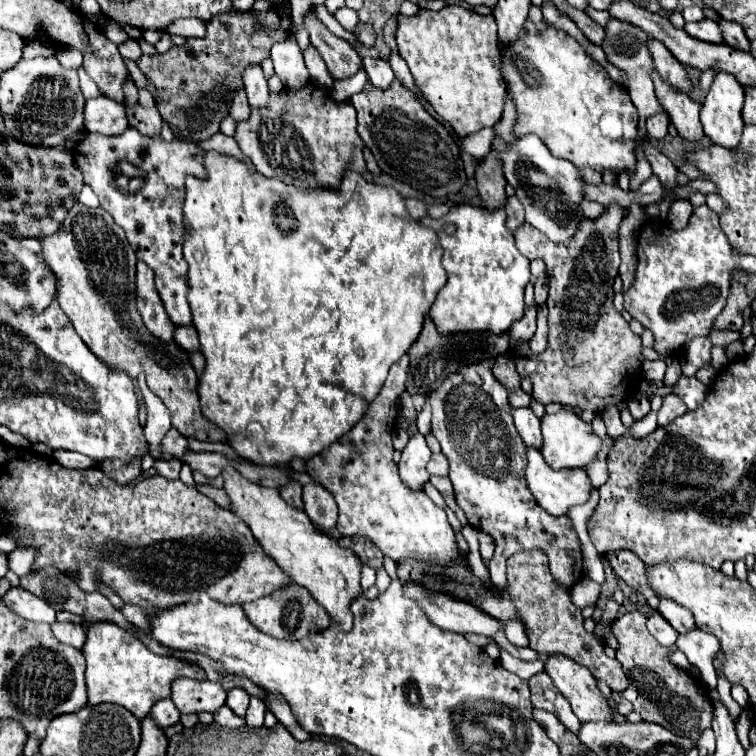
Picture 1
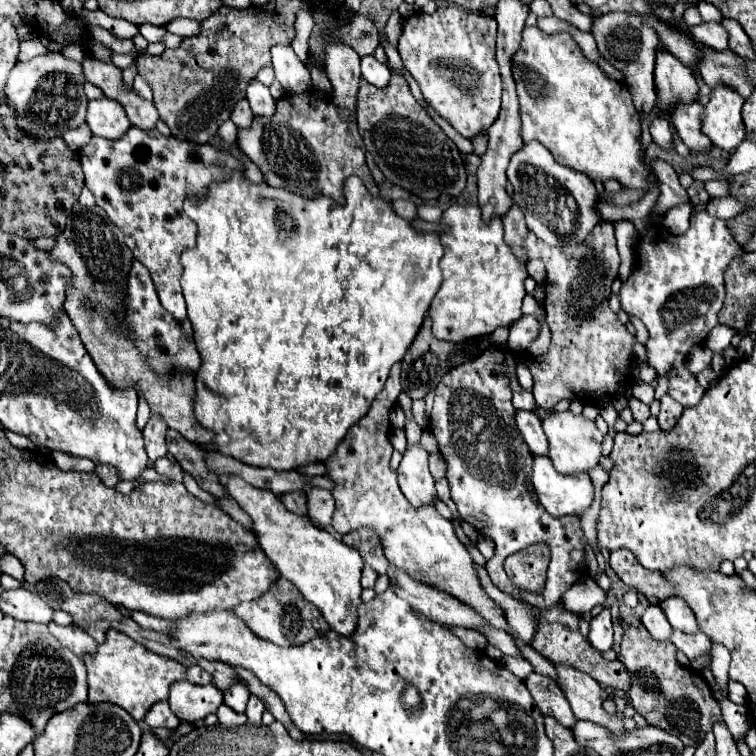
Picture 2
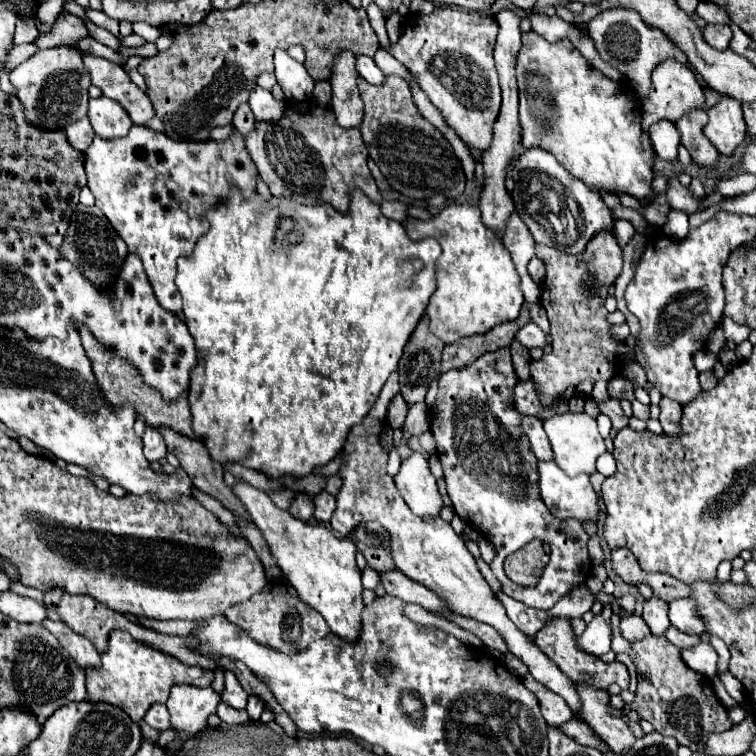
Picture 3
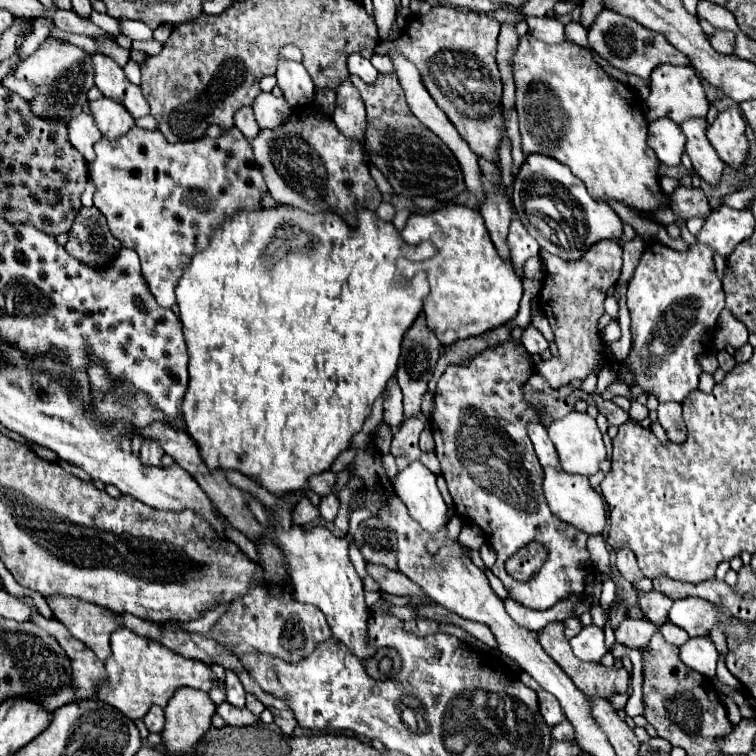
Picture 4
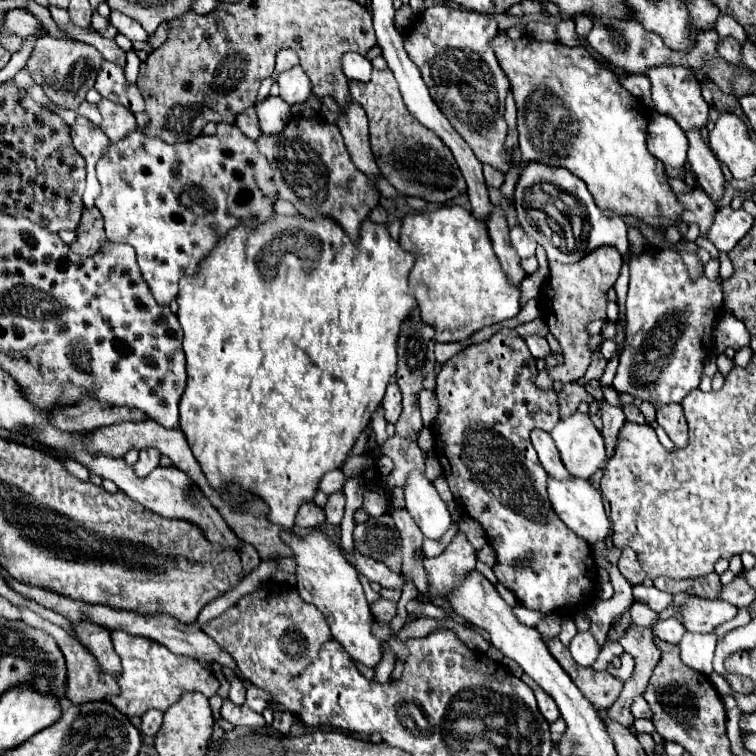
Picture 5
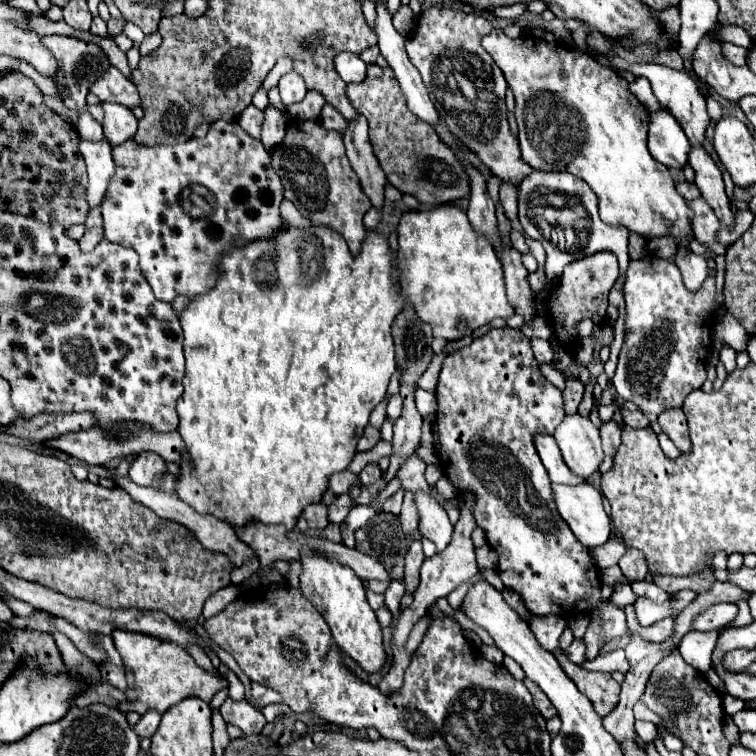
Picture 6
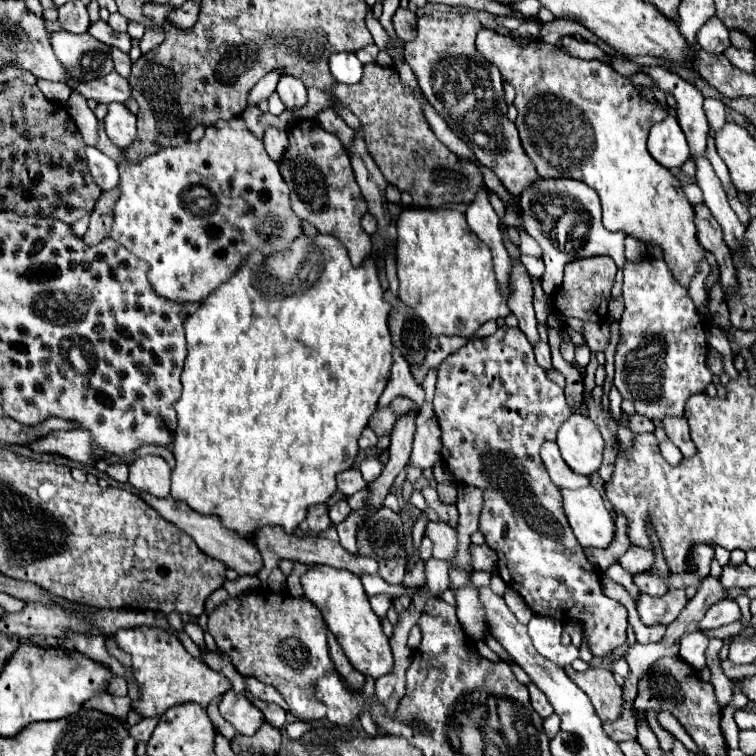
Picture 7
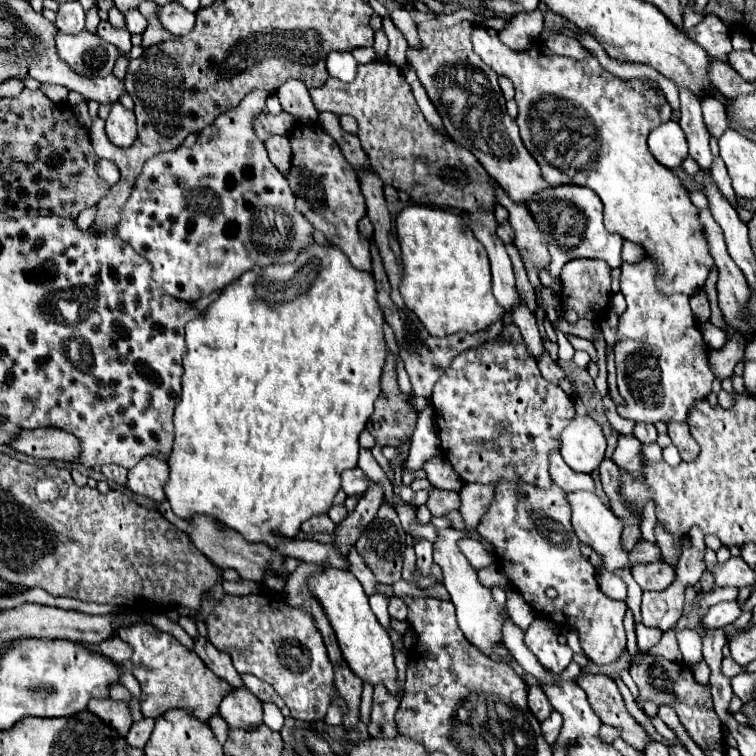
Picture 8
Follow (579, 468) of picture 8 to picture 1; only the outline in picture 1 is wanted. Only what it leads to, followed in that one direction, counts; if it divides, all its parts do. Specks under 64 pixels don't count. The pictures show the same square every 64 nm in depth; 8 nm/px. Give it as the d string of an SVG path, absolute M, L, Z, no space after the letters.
M560 410L556 414L544 414L542 418L542 434L544 434L544 448L542 454L554 470L562 468L586 468L592 460L596 460L596 452L602 446L602 440L592 430L592 424L586 424L578 414L572 410Z

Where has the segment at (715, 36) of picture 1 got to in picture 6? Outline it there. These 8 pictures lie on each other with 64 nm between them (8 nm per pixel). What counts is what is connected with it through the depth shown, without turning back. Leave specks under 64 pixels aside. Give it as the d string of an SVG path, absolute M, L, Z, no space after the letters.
M724 42L722 44L722 54L734 66L746 66L746 60L748 60L748 50L746 48L740 48L740 46L734 46L730 42Z

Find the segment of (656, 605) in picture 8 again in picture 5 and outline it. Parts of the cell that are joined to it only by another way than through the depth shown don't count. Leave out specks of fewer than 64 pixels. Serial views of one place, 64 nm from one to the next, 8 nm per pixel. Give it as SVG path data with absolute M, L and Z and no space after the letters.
M642 602L632 604L630 616L632 616L632 622L642 628L648 628L650 624L658 622L658 612L654 612L652 608L648 608L648 604L642 604Z

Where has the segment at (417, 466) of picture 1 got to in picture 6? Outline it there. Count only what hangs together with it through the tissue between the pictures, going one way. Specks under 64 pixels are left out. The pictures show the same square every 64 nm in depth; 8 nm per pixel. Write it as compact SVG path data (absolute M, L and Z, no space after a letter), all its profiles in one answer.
M416 492L414 494L414 502L416 502L416 508L420 512L420 534L428 540L432 540L436 544L436 550L442 552L450 538L452 538L452 524L444 512L444 508L428 494L424 492Z

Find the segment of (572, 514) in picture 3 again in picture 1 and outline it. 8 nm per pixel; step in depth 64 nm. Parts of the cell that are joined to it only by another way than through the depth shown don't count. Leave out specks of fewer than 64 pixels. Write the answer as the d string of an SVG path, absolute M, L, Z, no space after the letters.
M526 448L526 454L528 454L528 468L526 468L526 482L528 482L528 488L532 492L532 496L536 498L536 502L552 516L562 516L566 514L572 506L578 506L578 504L584 504L588 502L590 498L590 492L592 492L592 482L590 478L586 476L584 470L580 468L572 468L572 470L552 470L542 452L538 452L536 448Z

